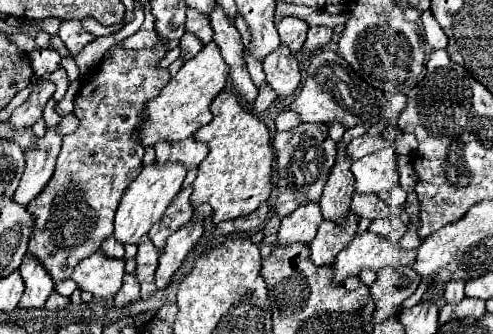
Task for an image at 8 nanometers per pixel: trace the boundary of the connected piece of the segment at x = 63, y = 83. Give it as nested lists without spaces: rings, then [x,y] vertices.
[[[59,68],[59,70],[51,72],[51,74],[47,74],[45,78],[47,78],[47,80],[51,80],[51,82],[55,82],[57,90],[55,90],[53,98],[55,98],[55,100],[61,100],[61,98],[65,96],[65,92],[67,92],[67,86],[69,86],[69,80],[67,80],[67,72],[65,72],[63,68]]]

